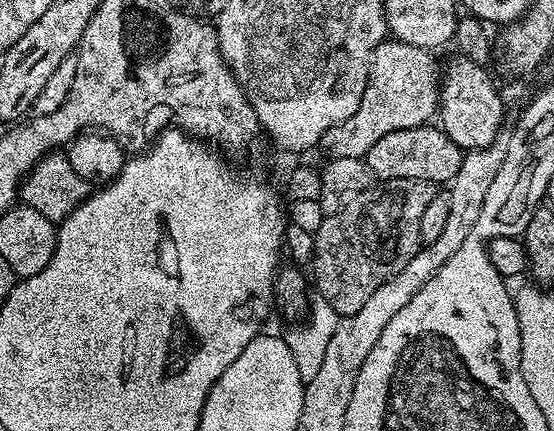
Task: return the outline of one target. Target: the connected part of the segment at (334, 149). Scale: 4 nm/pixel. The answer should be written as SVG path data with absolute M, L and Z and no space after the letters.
M389 37L373 50L373 61L369 68L369 80L363 93L363 101L359 101L359 109L351 113L339 125L327 129L323 133L319 147L326 151L329 159L339 157L355 157L364 160L365 154L375 145L381 137L387 137L395 129L411 129L412 127L423 127L430 122L429 119L438 114L439 111L439 63L433 60L432 50L407 45L399 40Z

